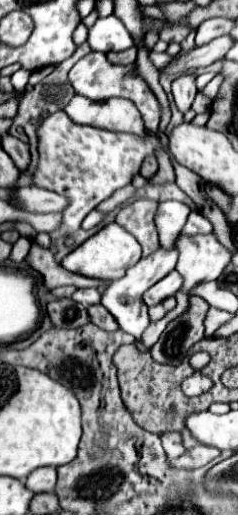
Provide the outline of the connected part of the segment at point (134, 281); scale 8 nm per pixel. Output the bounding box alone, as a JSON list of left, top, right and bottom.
[100,246,178,340]

